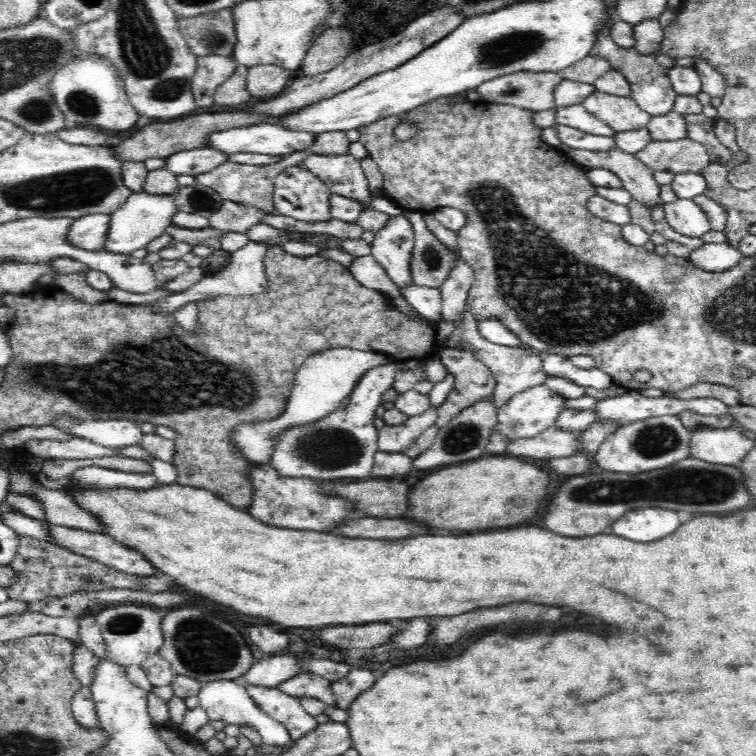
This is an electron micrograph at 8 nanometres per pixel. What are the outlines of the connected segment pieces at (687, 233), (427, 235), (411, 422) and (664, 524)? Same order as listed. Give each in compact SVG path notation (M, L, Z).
M692 199L670 202L664 211L668 224L683 237L703 238L713 230L707 213Z
M403 210L414 230L415 246L410 260L412 280L418 286L440 288L450 270L454 268L456 253L446 249L442 242L427 228L424 212Z
M430 406L422 414L409 416L406 422L397 425L384 425L378 432L378 451L404 453L414 446L418 437L435 424L437 408Z
M640 507L627 510L614 521L609 531L634 542L652 542L672 534L680 524L682 522L676 518L674 510Z

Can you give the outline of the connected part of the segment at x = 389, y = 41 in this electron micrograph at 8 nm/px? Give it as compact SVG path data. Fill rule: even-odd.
M446 7L443 9L436 9L431 13L421 15L414 20L411 20L406 26L391 35L383 37L377 43L363 45L360 48L350 53L337 67L316 76L305 76L296 79L286 86L284 90L275 97L268 99L256 99L248 105L249 112L258 113L258 115L278 115L282 116L290 113L298 108L304 108L308 104L320 102L322 98L328 98L340 91L344 91L366 78L372 78L374 74L382 74L386 70L394 70L396 66L402 66L408 59L417 56L424 48L430 48L430 45L450 31L456 30L466 17L462 15L462 9L454 9L454 7Z

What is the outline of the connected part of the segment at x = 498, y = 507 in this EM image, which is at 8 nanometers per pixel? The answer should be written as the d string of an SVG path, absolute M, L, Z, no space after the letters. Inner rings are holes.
M485 455L440 469L418 481L409 490L409 510L402 516L411 522L436 530L470 530L502 528L530 520L544 504L548 490L548 473L541 467L516 456Z

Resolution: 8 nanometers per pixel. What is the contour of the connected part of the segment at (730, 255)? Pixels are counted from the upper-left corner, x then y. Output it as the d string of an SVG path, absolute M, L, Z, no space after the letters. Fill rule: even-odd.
M724 242L724 244L706 243L691 251L688 259L706 272L722 272L736 266L742 257L744 256L736 247Z

